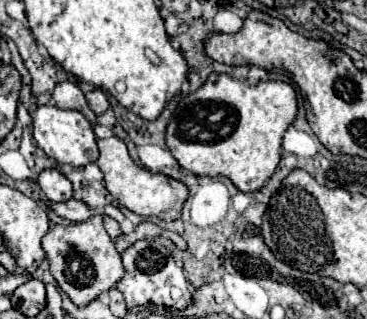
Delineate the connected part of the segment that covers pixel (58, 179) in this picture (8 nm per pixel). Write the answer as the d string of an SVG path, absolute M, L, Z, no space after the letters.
M55 168L43 170L37 178L37 184L51 202L67 202L73 196L71 182Z

